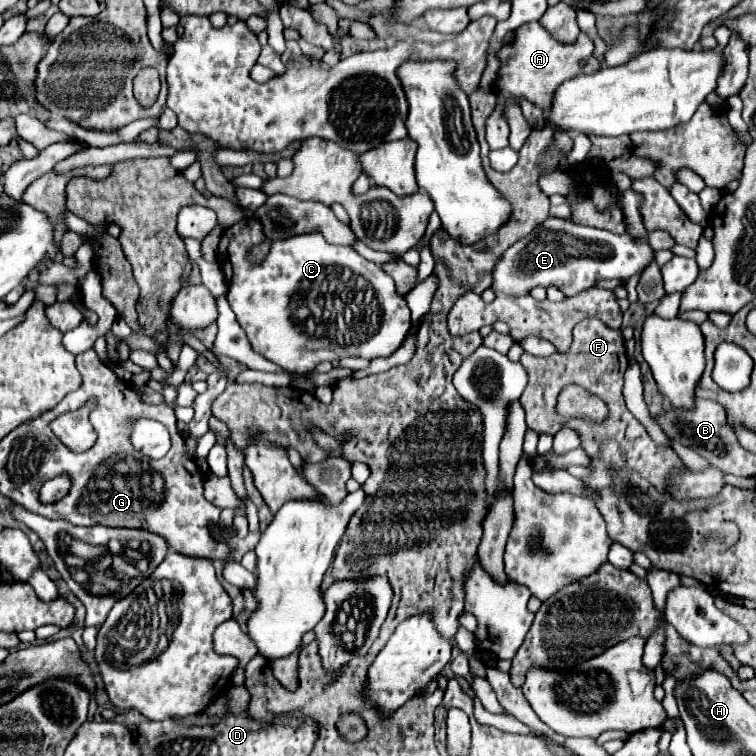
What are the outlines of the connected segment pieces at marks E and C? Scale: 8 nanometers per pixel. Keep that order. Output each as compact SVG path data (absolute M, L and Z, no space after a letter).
M548 217L538 227L534 227L534 231L530 235L526 235L524 239L514 243L510 249L506 249L506 253L502 255L502 259L494 267L492 289L496 293L522 297L522 295L528 295L528 291L538 287L538 285L542 285L542 287L554 285L566 297L572 297L572 295L576 295L584 289L590 289L598 279L630 279L632 275L642 273L652 261L654 261L654 249L650 247L650 243L646 239L634 239L628 233L626 235L614 235L610 231L584 227L584 225L572 223L568 219Z
M246 217L224 231L218 247L218 261L226 277L230 307L256 353L286 371L310 373L320 361L338 361L344 357L388 357L402 345L410 329L410 309L406 299L396 293L390 275L386 275L380 265L360 257L352 247L330 245L324 235L318 233L274 241L264 261L252 263L248 251L264 239L260 221Z

